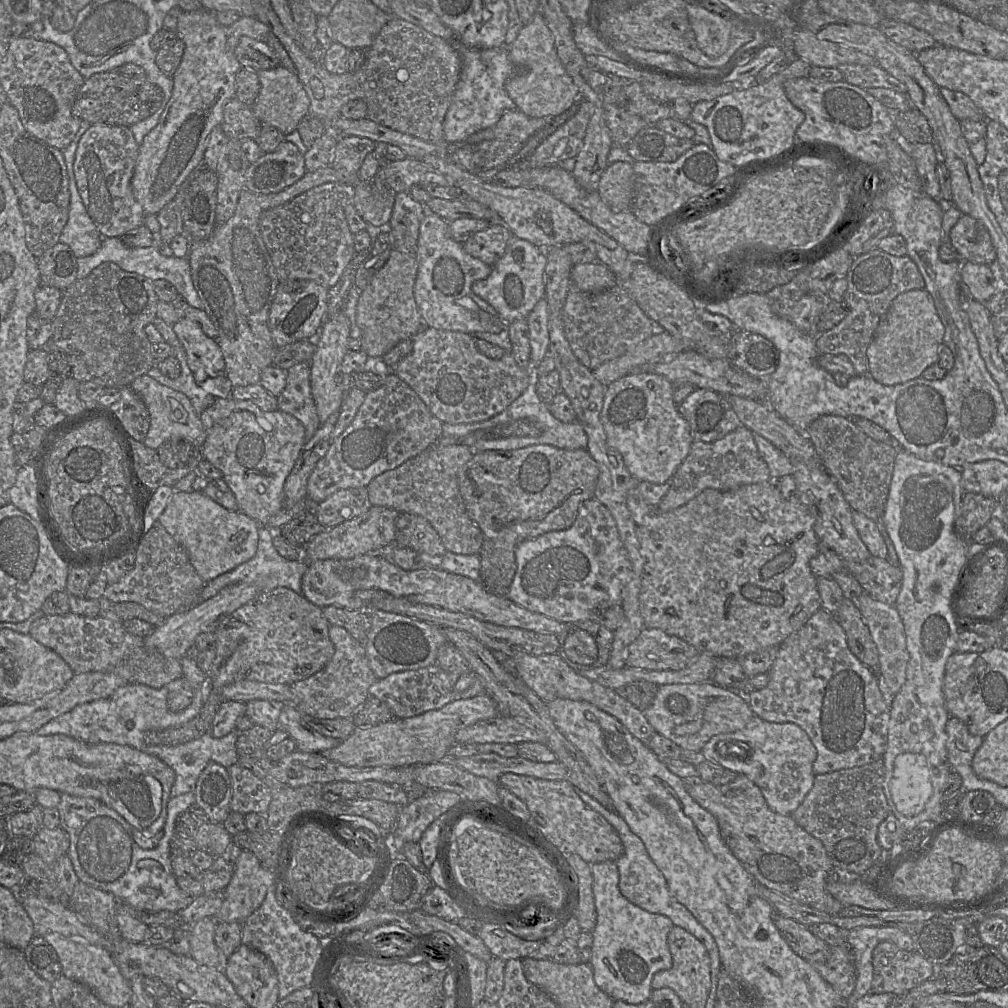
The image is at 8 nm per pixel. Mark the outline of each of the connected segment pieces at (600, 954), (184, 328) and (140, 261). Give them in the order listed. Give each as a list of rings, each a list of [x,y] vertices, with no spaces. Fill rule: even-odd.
[[[616,861],[591,864],[591,871],[597,919],[589,964],[595,984],[614,1000],[639,1004],[651,997],[653,975],[672,966],[667,937],[674,925],[668,917],[648,912],[622,895]]]
[[[183,316],[172,327],[185,349],[187,363],[196,383],[226,375],[220,346],[203,332],[198,323]]]
[[[160,233],[154,234],[153,245],[149,247],[129,247],[125,245],[121,238],[103,237],[100,248],[92,255],[77,258],[77,279],[86,278],[96,267],[103,262],[113,262],[127,272],[142,275],[152,281],[166,280],[177,289],[191,307],[204,310],[204,305],[200,300],[194,287],[191,277],[190,263],[187,257],[166,257],[159,253]]]

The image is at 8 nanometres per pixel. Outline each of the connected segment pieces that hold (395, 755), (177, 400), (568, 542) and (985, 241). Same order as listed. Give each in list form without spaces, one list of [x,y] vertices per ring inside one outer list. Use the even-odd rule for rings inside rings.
[[[486,693],[470,699],[455,698],[440,709],[409,718],[394,718],[388,722],[356,727],[333,748],[321,754],[329,760],[353,767],[401,767],[435,763],[449,758],[456,733],[479,721],[501,715],[497,703]]]
[[[148,375],[136,378],[131,390],[144,402],[150,416],[150,427],[145,437],[145,446],[157,450],[167,440],[196,441],[205,430],[189,398],[179,391],[164,386]]]
[[[595,498],[583,501],[577,518],[567,529],[550,531],[520,542],[515,550],[517,570],[507,598],[514,603],[561,623],[592,620],[598,609],[620,605],[622,590],[630,581],[632,566],[609,509]]]
[[[969,215],[960,217],[951,230],[950,240],[964,260],[988,265],[996,261],[996,251],[987,228]]]

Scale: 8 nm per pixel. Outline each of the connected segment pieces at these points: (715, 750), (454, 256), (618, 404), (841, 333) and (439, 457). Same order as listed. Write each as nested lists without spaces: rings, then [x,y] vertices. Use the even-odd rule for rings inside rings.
[[[754,715],[744,728],[711,737],[702,753],[706,759],[747,776],[760,788],[770,809],[781,815],[795,811],[813,786],[817,750],[807,733],[791,722],[769,722]]]
[[[433,213],[425,215],[420,225],[416,260],[418,272],[414,297],[426,327],[470,335],[478,332],[497,334],[508,328],[509,323],[472,290],[474,282],[490,275],[492,266],[464,251],[463,245],[452,238],[449,222]]]
[[[632,372],[607,386],[601,421],[609,446],[622,455],[628,471],[638,482],[663,484],[669,481],[694,442],[688,422],[680,415],[673,401],[673,384],[651,372]]]
[[[879,248],[854,258],[846,279],[848,287],[843,300],[849,312],[838,325],[816,337],[816,348],[820,355],[846,355],[854,366],[856,376],[862,376],[868,374],[868,347],[892,301],[901,293],[924,289],[925,282],[908,255],[896,257]]]
[[[465,444],[432,446],[399,467],[376,476],[367,486],[372,506],[394,509],[400,514],[424,517],[440,536],[447,552],[479,554],[483,533],[467,513],[458,484],[459,470],[473,457],[474,451]]]

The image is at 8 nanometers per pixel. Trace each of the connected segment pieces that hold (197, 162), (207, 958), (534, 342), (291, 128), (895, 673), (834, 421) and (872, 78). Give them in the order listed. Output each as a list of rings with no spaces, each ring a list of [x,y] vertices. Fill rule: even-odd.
[[[209,10],[182,11],[178,17],[176,34],[185,44],[181,63],[172,77],[173,90],[158,124],[145,136],[139,145],[131,188],[135,199],[140,203],[146,215],[158,214],[178,193],[180,187],[200,167],[204,167],[204,152],[210,132],[221,126],[224,106],[235,97],[235,80],[242,68],[235,56],[235,48],[242,36],[268,42],[268,28],[255,16],[240,17],[230,26],[221,25],[216,12]]]
[[[203,918],[189,929],[190,953],[195,961],[213,968],[224,967],[224,955],[215,943],[215,918]]]
[[[544,297],[528,315],[532,367],[537,366],[549,354],[549,307]]]
[[[279,65],[273,69],[259,71],[261,89],[251,106],[254,115],[261,124],[278,129],[284,136],[297,130],[301,120],[309,114],[310,99],[299,78],[288,68]]]
[[[866,593],[860,595],[853,602],[859,609],[877,647],[880,663],[879,673],[877,674],[879,688],[890,707],[893,697],[900,691],[906,680],[906,670],[909,661],[902,620],[894,605],[875,600]]]
[[[823,415],[814,420],[805,435],[813,443],[824,470],[833,478],[852,511],[857,511],[874,522],[882,521],[895,458],[899,450],[872,439],[851,419]]]
[[[877,63],[872,65],[843,64],[838,66],[838,69],[844,74],[846,82],[862,89],[887,88],[908,95],[906,85]]]

